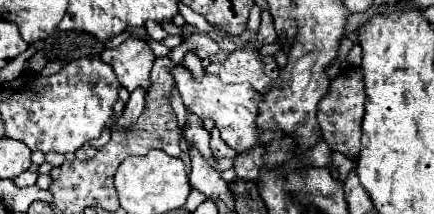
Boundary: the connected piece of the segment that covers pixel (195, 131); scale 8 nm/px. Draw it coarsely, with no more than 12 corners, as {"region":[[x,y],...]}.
{"region":[[187,114],[183,136],[211,166],[215,158],[209,150],[211,134],[203,120]]}

